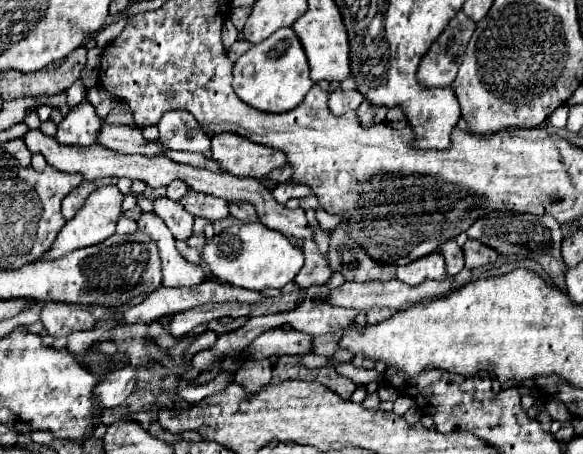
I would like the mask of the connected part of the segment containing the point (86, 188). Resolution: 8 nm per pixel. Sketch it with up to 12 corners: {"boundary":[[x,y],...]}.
{"boundary":[[118,179],[82,181],[62,201],[64,219],[72,219],[84,199],[102,185],[116,185]]}

